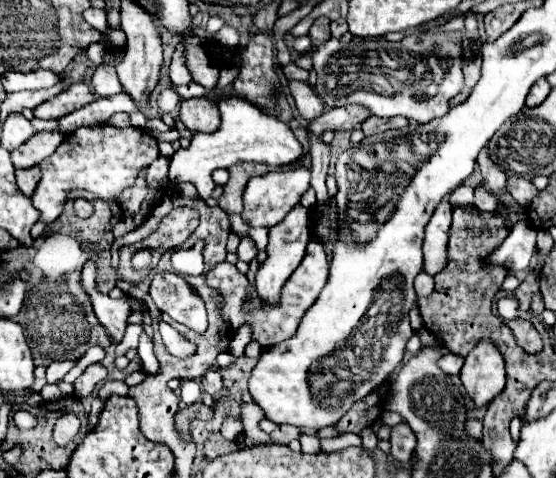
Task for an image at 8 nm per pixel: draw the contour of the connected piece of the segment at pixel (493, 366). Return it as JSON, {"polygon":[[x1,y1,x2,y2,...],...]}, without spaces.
{"polygon":[[480,339,466,355,460,379,476,407,488,405,498,393,502,393,506,385,504,357,492,339]]}

